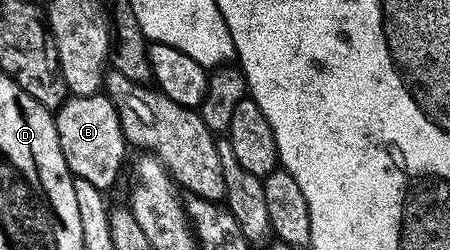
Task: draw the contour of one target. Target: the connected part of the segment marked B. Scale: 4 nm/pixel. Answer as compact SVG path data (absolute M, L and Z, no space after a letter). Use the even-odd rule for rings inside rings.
M107 93L90 96L69 96L54 111L56 131L62 148L62 156L73 178L87 180L94 188L108 192L116 182L120 169L124 166L126 143L120 117L115 104L108 99Z

